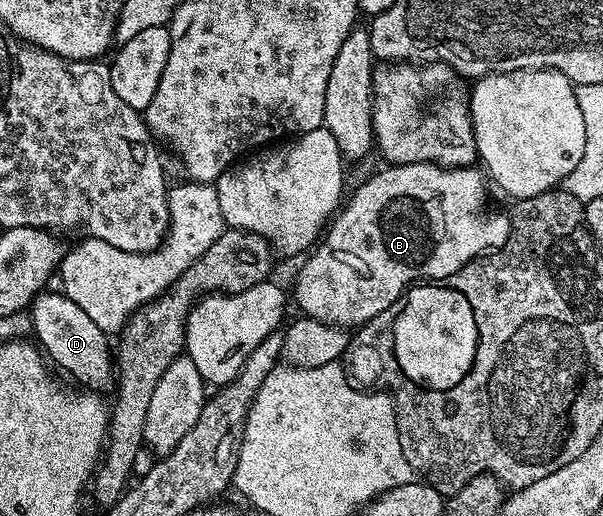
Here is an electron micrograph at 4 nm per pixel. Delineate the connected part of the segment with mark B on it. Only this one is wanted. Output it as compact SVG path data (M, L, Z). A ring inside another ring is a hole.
M432 163L387 164L382 168L386 169L372 174L350 198L345 198L324 236L305 258L294 281L294 293L292 289L293 304L295 301L305 316L339 327L364 325L380 311L393 309L411 285L423 279L451 277L468 262L501 249L510 238L509 216L505 212L486 213L488 181L481 168L451 169Z

